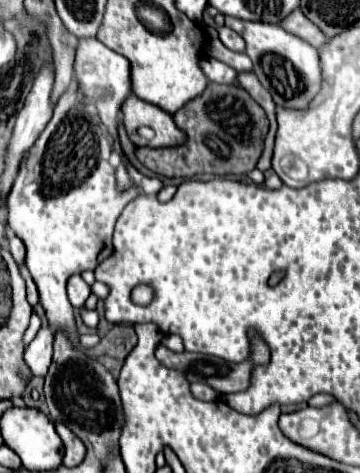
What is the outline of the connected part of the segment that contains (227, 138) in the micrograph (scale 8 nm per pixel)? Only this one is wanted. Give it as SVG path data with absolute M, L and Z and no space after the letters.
M209 83L207 91L189 101L175 113L175 123L187 133L187 143L181 147L149 149L139 147L137 159L151 171L165 177L191 179L195 175L247 175L257 167L263 153L263 137L267 135L269 121L261 105L237 85Z

